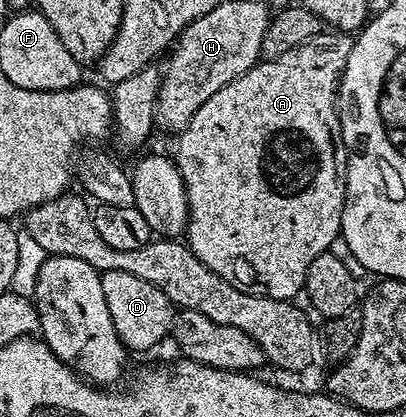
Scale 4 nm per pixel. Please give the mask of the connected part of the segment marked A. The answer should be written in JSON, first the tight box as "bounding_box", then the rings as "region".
{"bounding_box":[175,31,355,301],"region":[[[325,31],[316,41],[308,41],[306,45],[295,47],[291,51],[287,51],[278,57],[270,57],[268,59],[258,60],[252,69],[248,69],[243,75],[239,75],[239,79],[235,79],[231,83],[227,83],[227,87],[223,87],[219,91],[215,91],[215,95],[211,95],[211,99],[207,99],[207,103],[203,103],[203,107],[199,107],[199,111],[195,111],[195,115],[191,119],[191,123],[187,123],[187,127],[181,130],[177,141],[177,153],[175,152],[175,160],[177,170],[181,173],[181,178],[185,184],[185,194],[187,195],[187,203],[189,204],[189,223],[187,226],[187,244],[189,249],[199,259],[199,263],[203,263],[211,271],[215,271],[215,275],[219,275],[219,279],[223,279],[227,283],[231,283],[231,287],[239,287],[239,291],[247,291],[247,295],[259,295],[267,299],[279,299],[280,301],[293,301],[297,292],[304,290],[305,280],[307,279],[307,267],[311,267],[311,263],[315,263],[315,259],[319,259],[319,255],[329,252],[332,240],[341,236],[341,216],[343,215],[343,207],[345,206],[345,144],[341,138],[341,119],[339,116],[339,82],[342,73],[345,71],[345,64],[351,55],[351,47],[353,46],[355,37],[352,33],[342,33],[340,31]]]}

